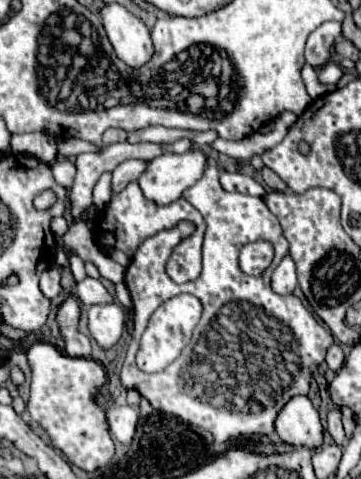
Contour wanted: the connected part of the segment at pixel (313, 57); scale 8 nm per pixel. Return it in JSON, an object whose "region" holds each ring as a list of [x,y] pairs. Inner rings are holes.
{"region":[[[324,22],[318,26],[310,38],[308,38],[308,48],[306,48],[306,62],[312,68],[320,68],[330,60],[332,46],[336,38],[342,36],[342,24],[340,22]]]}

